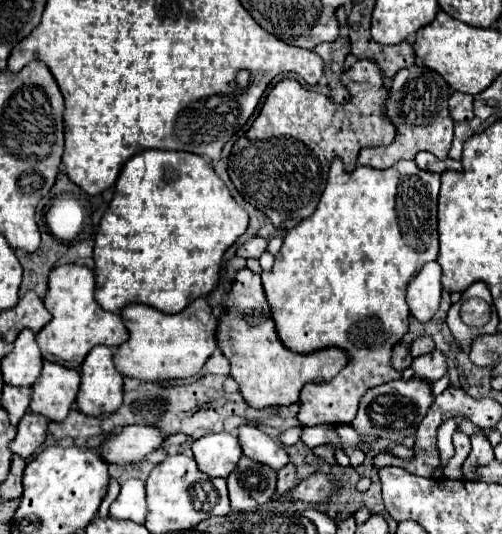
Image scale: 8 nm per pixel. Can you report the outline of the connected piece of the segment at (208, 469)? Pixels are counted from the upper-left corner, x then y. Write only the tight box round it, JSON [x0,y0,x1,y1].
[191,432,243,478]

